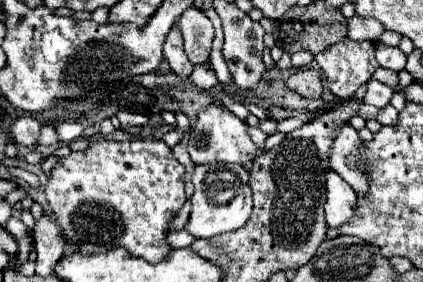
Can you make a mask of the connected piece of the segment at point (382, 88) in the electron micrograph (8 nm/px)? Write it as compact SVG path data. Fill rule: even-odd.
M370 80L368 82L368 88L366 88L366 94L364 94L364 104L372 104L376 108L384 108L388 106L390 98L392 98L394 90L378 80Z

